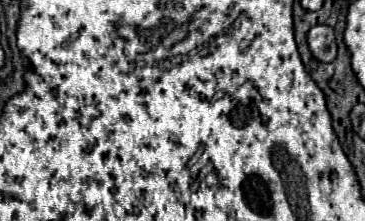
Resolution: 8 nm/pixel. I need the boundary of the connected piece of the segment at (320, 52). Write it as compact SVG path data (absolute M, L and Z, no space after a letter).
M315 24L307 34L307 42L313 56L321 62L333 62L333 58L337 56L337 42L331 26Z

